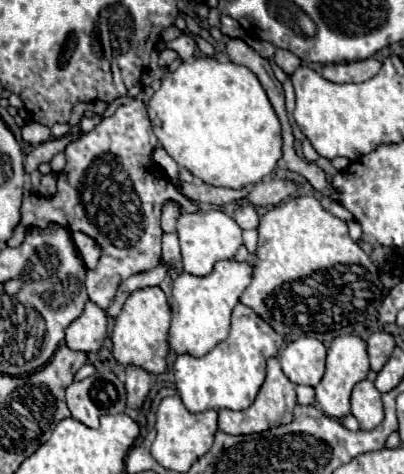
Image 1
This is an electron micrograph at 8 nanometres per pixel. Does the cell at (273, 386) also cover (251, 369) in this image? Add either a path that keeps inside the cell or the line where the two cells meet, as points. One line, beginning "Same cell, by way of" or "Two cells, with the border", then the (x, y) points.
Two cells, with the border (218, 411), (222, 409), (239, 411), (249, 408), (255, 401), (265, 381), (267, 360), (272, 357), (278, 357)

